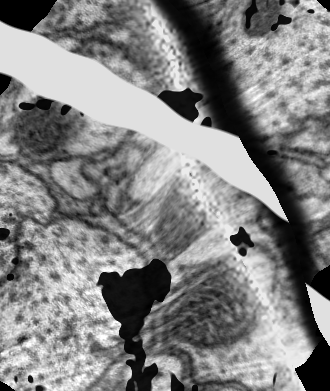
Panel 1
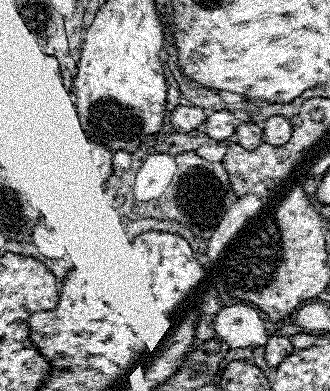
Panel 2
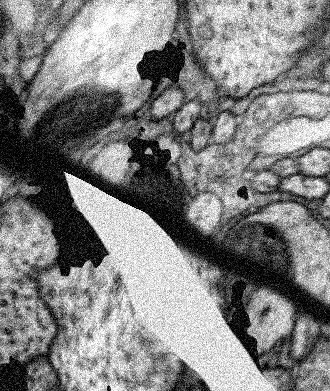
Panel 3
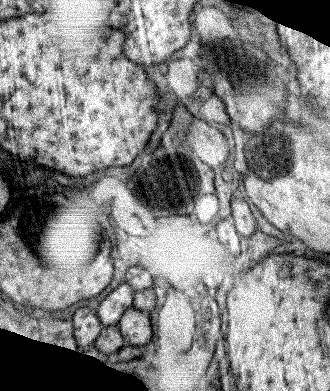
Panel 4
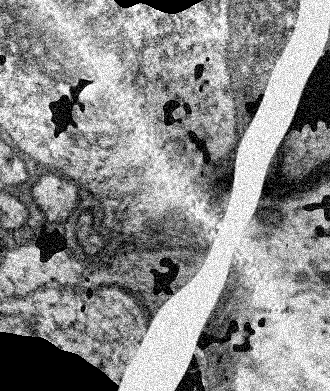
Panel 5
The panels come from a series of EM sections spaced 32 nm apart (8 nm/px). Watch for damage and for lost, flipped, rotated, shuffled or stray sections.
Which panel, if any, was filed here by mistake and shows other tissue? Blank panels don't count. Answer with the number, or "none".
5

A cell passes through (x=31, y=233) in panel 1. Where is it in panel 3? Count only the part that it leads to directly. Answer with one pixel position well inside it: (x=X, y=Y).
(x=112, y=339)

